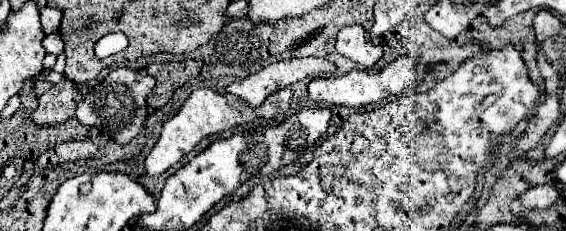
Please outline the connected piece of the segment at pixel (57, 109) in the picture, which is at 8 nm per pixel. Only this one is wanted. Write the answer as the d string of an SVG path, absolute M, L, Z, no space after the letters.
M70 80L52 86L46 94L38 98L38 108L32 112L32 122L38 126L54 126L68 122L82 96Z

